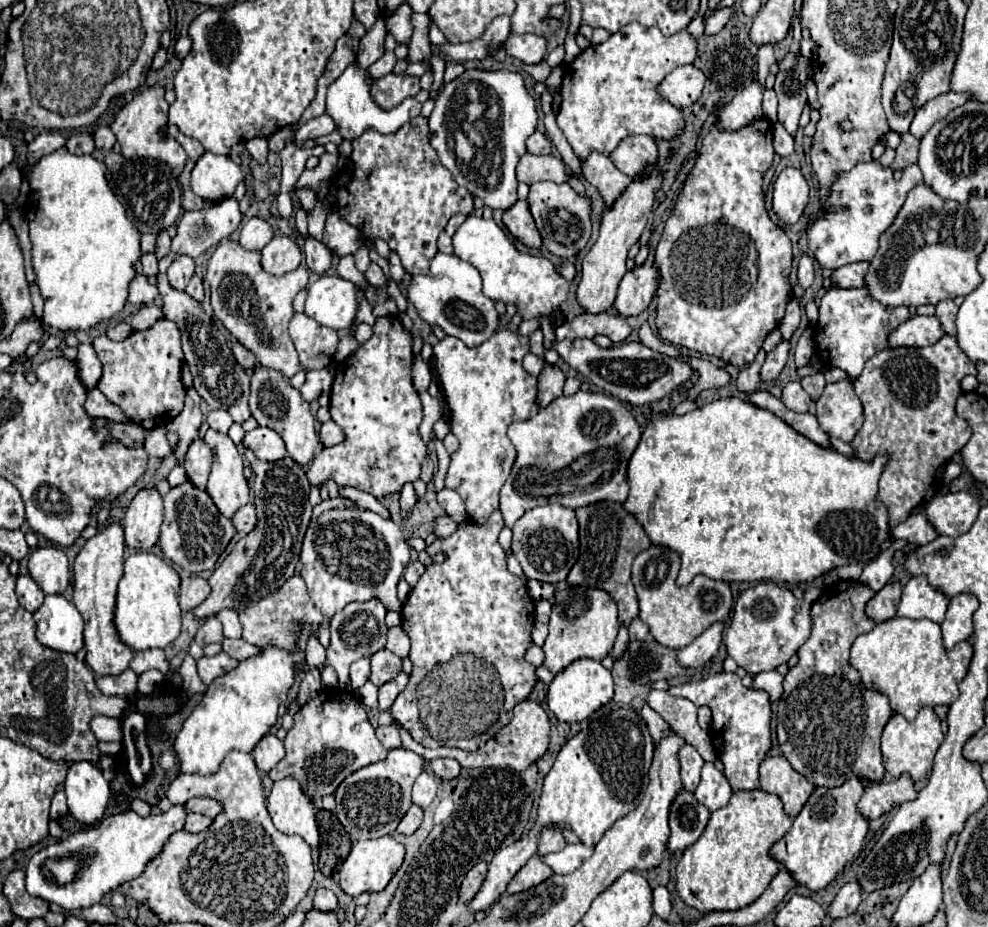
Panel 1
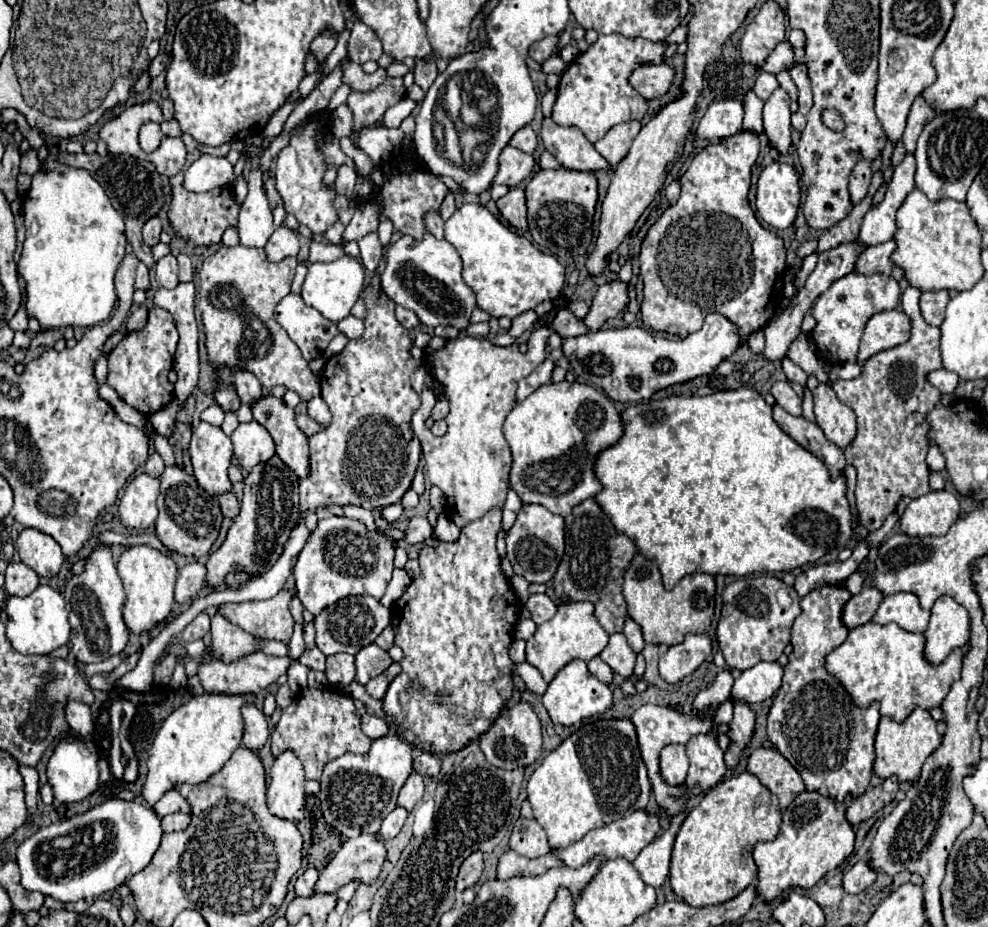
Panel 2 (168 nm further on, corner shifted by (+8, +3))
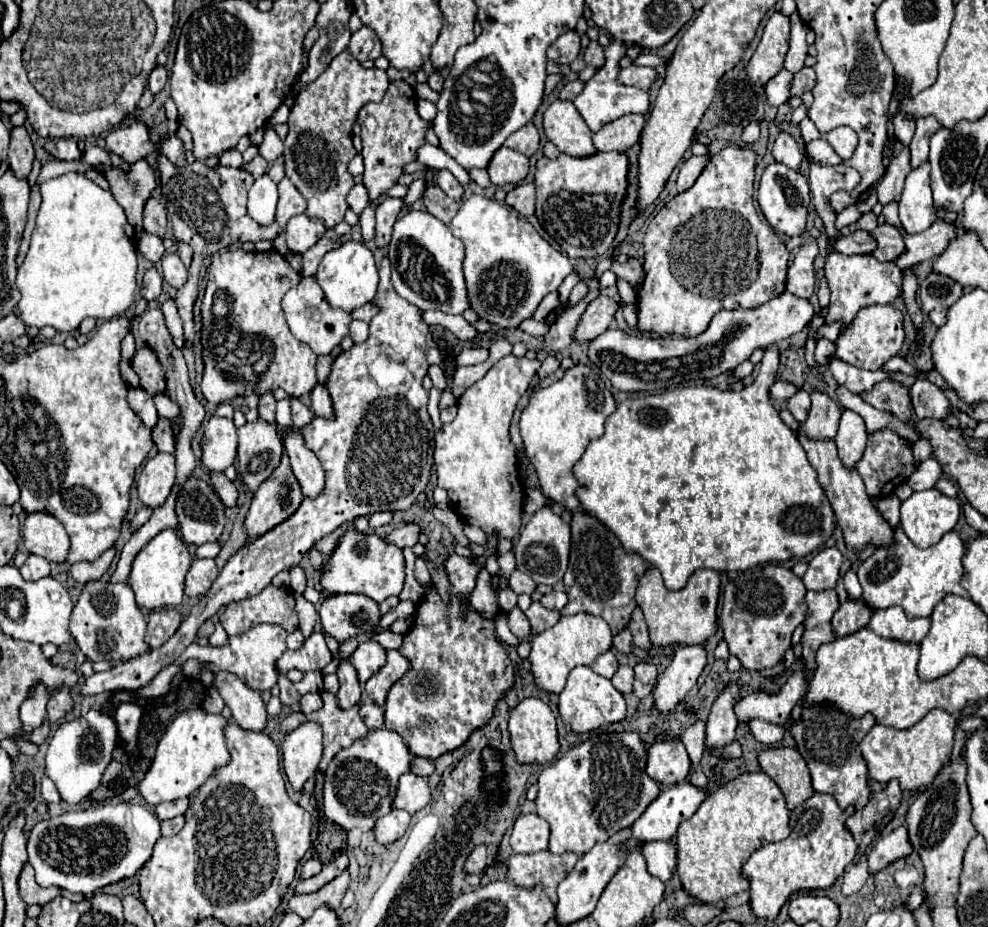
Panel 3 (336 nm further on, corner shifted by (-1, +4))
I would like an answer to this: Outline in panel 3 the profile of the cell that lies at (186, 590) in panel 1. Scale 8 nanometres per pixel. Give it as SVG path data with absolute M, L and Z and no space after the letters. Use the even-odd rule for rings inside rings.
M195 559L185 579L185 595L187 597L205 595L213 585L213 581L217 579L217 575L219 575L219 569L213 559Z

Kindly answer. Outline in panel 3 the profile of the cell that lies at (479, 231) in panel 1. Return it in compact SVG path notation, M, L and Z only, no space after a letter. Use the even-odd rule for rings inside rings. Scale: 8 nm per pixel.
M471 195L465 203L461 203L457 215L451 219L451 233L465 243L465 261L463 273L469 291L471 309L485 321L497 327L517 327L523 319L529 319L537 305L545 295L557 291L567 275L573 273L573 265L567 255L559 253L551 247L529 221L511 213L507 207L497 203L495 199L487 199L485 195Z

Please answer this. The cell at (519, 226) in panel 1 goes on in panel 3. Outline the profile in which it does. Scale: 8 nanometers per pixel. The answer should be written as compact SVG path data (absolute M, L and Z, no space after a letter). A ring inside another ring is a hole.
M533 183L517 185L513 191L507 193L505 203L525 217L533 215L535 213L535 185Z

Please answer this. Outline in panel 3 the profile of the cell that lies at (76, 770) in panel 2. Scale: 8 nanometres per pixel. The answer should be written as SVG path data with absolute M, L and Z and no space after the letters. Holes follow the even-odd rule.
M93 709L87 715L83 715L81 719L61 725L53 733L53 737L49 741L47 757L45 757L45 773L57 785L63 801L79 803L91 791L95 791L99 787L103 771L111 761L111 753L113 753L115 745L117 745L115 721Z

